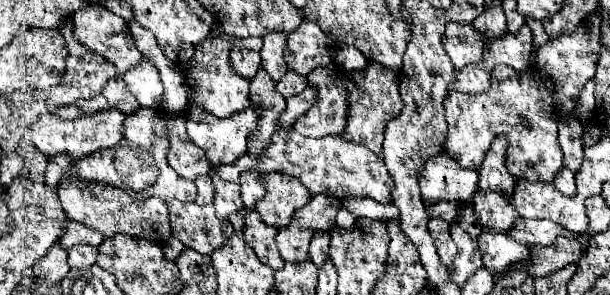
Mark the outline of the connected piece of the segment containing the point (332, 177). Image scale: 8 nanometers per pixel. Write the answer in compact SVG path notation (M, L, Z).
M283 128L275 132L275 138L271 140L271 146L263 154L263 158L249 158L247 154L237 158L235 162L221 166L215 170L215 174L227 182L239 182L239 174L243 170L259 170L263 174L267 172L283 172L287 176L299 178L303 186L315 196L325 194L333 198L353 198L353 196L369 196L381 204L393 202L393 178L387 172L387 166L383 158L375 156L369 148L363 144L349 142L341 136L325 136L325 138L309 138L299 134L297 130L291 130L291 134L283 134Z

